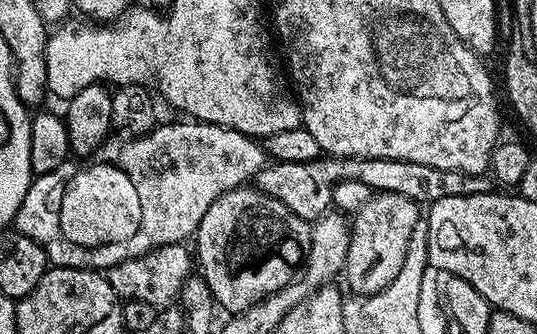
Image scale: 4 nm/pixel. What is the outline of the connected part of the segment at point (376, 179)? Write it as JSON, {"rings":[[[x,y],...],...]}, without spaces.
{"rings":[[[322,157],[306,163],[266,162],[255,176],[255,186],[257,190],[283,201],[283,205],[287,205],[287,209],[301,219],[316,221],[333,207],[333,187],[342,179],[361,181],[373,193],[399,193],[419,205],[432,205],[435,201],[443,201],[443,197],[471,197],[492,191],[495,187],[494,180],[488,174],[472,175],[459,169],[435,169],[431,165],[419,165],[419,161],[338,157]]]}

